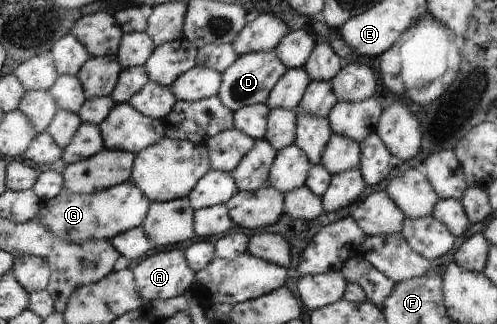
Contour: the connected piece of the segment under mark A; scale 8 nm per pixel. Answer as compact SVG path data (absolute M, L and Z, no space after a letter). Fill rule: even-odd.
M183 249L161 251L133 269L147 305L158 299L182 296L196 282L198 273L191 267L185 253Z

